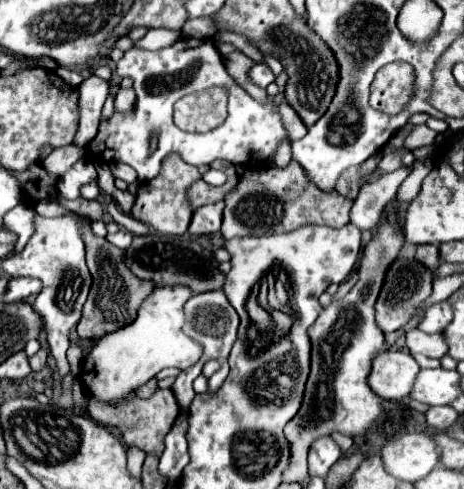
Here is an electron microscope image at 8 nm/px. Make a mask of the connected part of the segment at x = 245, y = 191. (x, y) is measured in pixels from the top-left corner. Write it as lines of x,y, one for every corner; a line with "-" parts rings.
291,161
285,169
247,169
239,185
229,197
225,197
225,213
221,233
225,239
251,235
279,235
291,233
303,225
325,225
343,227
349,223
349,209
353,201
341,197
339,193
321,193
315,185
309,185
301,167

